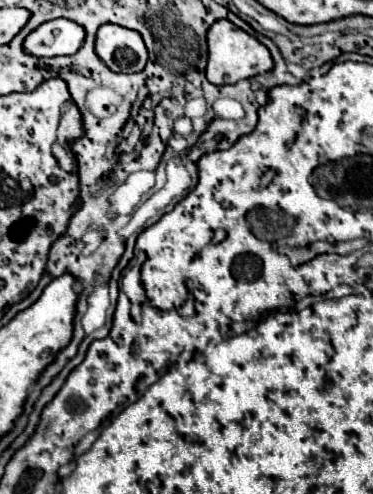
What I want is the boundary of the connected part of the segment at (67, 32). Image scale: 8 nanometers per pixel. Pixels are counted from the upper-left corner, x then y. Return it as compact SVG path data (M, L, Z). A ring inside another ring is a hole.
M57 18L43 22L23 40L23 50L31 56L67 56L75 54L85 40L85 30L67 20Z

